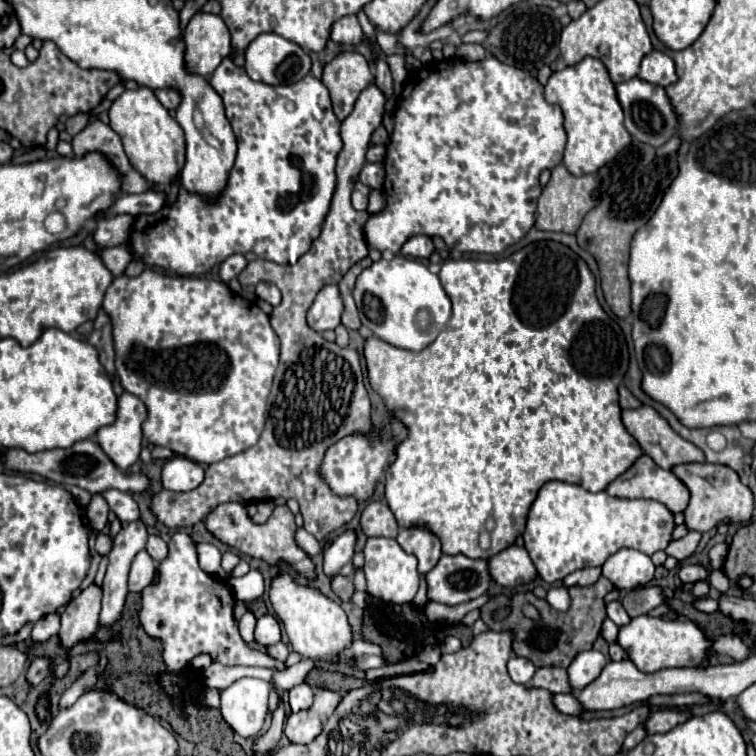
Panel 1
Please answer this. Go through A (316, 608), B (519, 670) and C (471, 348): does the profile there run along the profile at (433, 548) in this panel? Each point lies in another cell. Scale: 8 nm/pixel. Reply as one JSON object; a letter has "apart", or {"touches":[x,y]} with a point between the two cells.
{"A":"apart","B":"apart","C":{"touches":[429,531]}}

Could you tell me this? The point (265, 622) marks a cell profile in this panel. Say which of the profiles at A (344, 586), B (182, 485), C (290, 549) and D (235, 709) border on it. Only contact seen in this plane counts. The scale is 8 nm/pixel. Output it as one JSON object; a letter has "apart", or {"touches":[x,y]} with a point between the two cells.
{"A":"apart","B":"apart","C":"apart","D":"apart"}

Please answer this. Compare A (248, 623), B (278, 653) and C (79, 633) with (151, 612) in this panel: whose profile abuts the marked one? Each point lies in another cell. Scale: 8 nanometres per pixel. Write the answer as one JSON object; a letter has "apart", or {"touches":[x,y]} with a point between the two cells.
{"A":{"touches":[241,635]},"B":{"touches":[270,657]},"C":"apart"}

